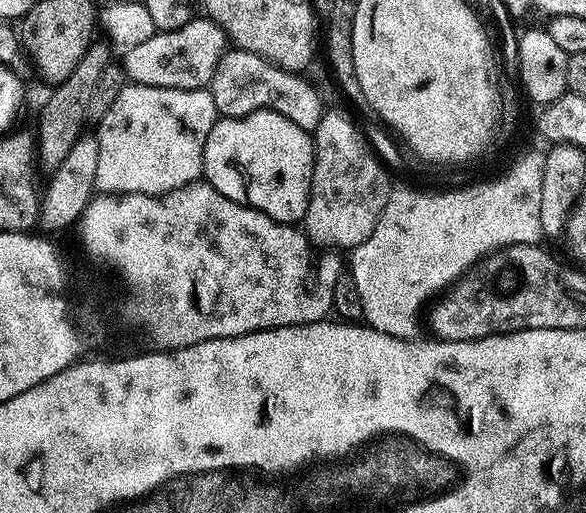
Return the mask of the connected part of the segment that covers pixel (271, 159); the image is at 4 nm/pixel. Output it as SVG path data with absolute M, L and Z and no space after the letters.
M256 110L242 118L218 117L203 148L201 169L204 181L223 192L227 200L235 200L240 206L252 206L273 222L297 224L304 219L309 203L313 179L313 152L310 131L299 128L299 124L291 124L287 116L279 116L279 112L274 110Z

